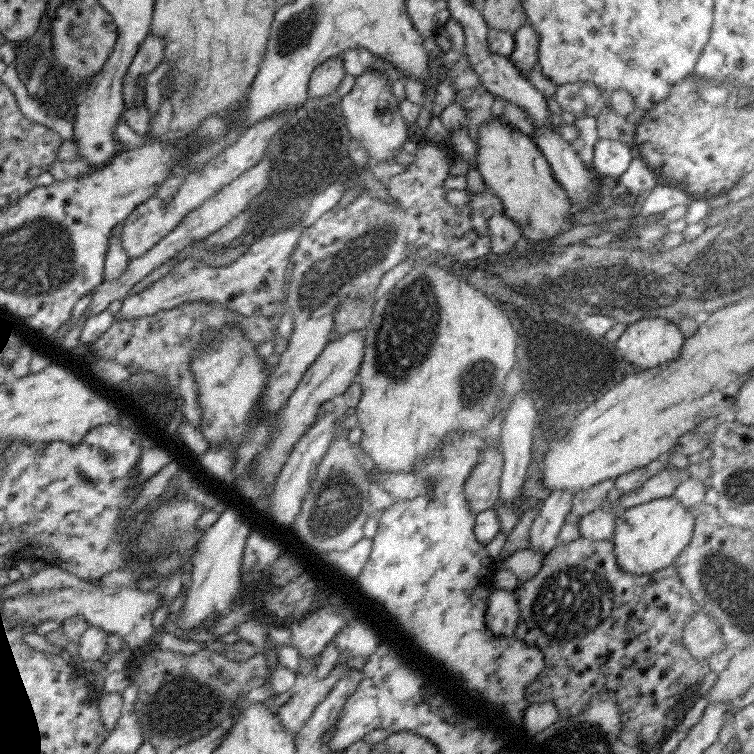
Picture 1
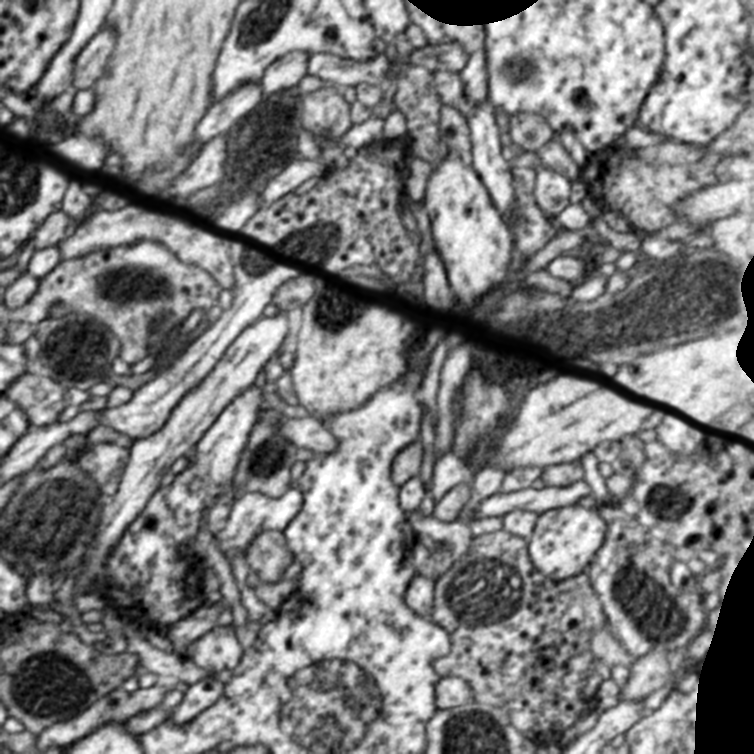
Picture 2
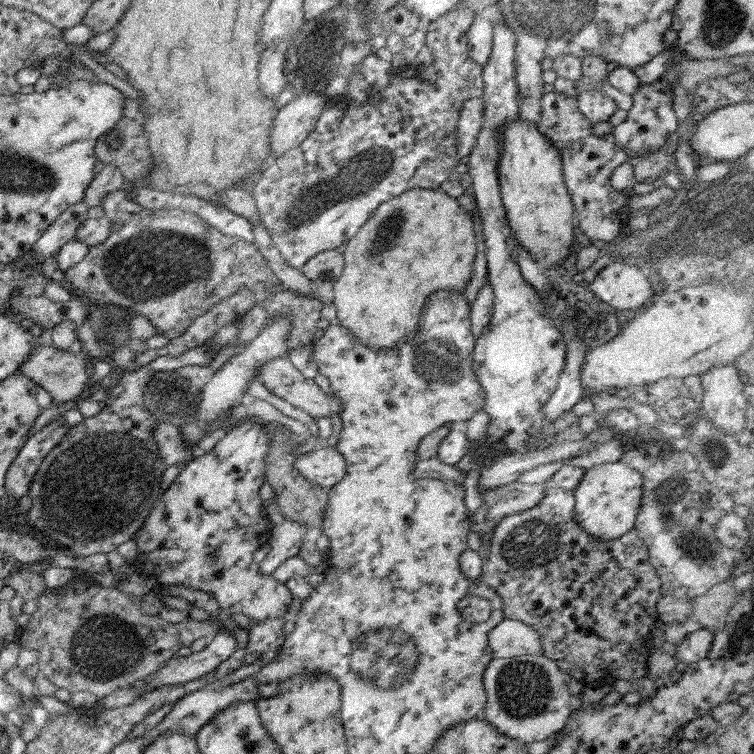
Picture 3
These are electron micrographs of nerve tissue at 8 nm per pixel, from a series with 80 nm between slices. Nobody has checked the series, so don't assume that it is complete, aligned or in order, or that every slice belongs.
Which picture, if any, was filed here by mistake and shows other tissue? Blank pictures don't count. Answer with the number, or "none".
none

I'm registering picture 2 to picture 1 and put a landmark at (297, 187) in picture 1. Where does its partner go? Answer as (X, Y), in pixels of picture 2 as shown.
(237, 183)

